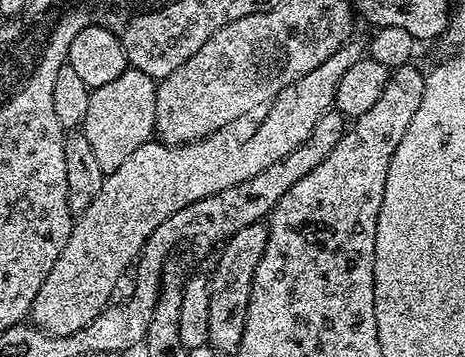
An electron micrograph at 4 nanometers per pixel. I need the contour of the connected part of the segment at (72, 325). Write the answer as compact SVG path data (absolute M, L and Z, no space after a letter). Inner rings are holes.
M350 40L341 46L315 72L295 80L287 88L277 93L277 97L264 107L256 116L252 113L239 116L239 120L231 120L214 134L208 134L197 142L186 142L180 146L166 146L160 140L144 142L119 168L108 171L99 188L99 196L91 200L89 207L74 221L73 231L67 240L67 248L59 252L59 260L55 260L55 268L43 280L43 288L39 288L39 296L35 296L31 311L32 325L41 327L49 333L62 338L68 334L79 332L91 324L110 305L113 293L125 274L125 269L132 267L141 257L141 250L146 240L179 208L187 208L187 204L195 204L195 200L203 200L207 196L215 196L215 192L223 192L223 188L235 188L243 184L243 180L251 180L251 176L259 176L263 168L271 168L271 164L279 164L283 156L291 156L303 140L311 136L315 124L319 124L319 116L323 116L334 105L333 97L337 91L339 80L343 80L343 72L351 68L363 57L363 46Z

